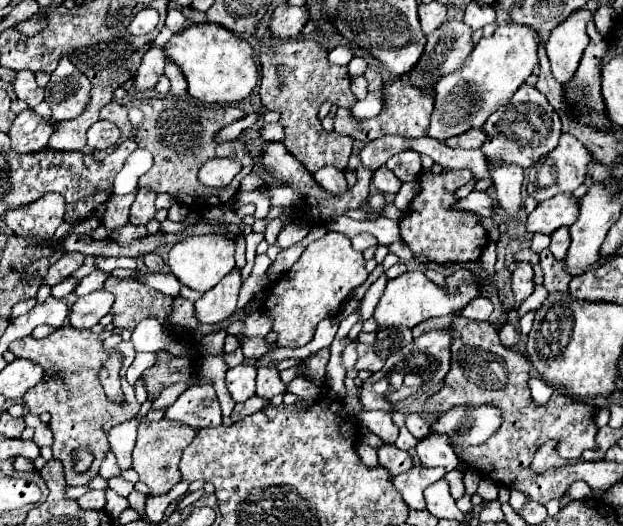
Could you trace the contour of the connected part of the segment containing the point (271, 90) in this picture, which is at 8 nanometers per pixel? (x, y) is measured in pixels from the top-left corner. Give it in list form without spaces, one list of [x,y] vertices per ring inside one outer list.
[[[314,41],[284,43],[282,51],[260,49],[260,99],[266,109],[280,113],[280,125],[284,127],[284,145],[292,155],[296,155],[304,167],[314,173],[326,165],[340,171],[346,169],[348,157],[352,153],[354,139],[350,135],[340,135],[336,131],[326,131],[320,123],[320,107],[330,101],[334,107],[352,109],[356,97],[350,91],[348,67],[338,67],[328,63],[328,51]]]

